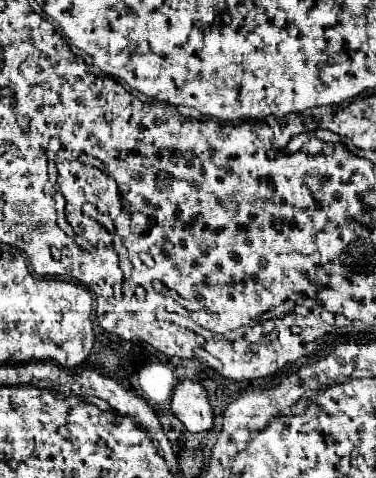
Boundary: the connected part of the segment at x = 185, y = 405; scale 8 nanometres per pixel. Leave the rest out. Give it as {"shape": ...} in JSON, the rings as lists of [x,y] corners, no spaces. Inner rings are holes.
{"shape":[[[193,380],[179,382],[175,386],[171,410],[189,432],[205,432],[213,428],[215,414],[209,404],[209,392],[199,382]]]}

